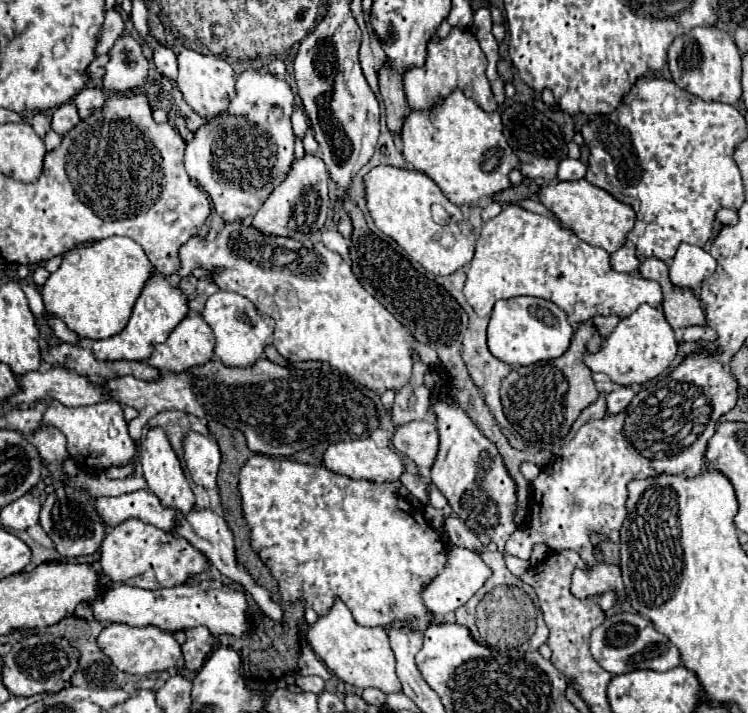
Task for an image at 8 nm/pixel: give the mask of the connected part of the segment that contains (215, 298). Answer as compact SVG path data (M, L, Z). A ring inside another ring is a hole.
M217 292L209 296L203 310L203 320L215 334L215 356L227 366L251 366L263 354L263 348L273 334L271 320L259 316L257 308L237 292Z

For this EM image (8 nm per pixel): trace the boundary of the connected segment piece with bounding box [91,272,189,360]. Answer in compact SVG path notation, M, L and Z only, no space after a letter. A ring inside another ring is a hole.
M153 272L153 276L147 280L141 296L133 306L133 314L125 330L107 340L93 342L91 344L93 356L97 360L147 360L153 352L153 346L167 340L171 330L187 316L187 312L189 312L187 296L177 286L171 286L161 272Z

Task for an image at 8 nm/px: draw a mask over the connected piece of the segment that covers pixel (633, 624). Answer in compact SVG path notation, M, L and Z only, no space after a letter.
M631 612L613 614L601 626L597 626L591 632L591 654L595 662L611 674L625 674L625 672L633 672L639 668L651 668L657 672L665 672L681 664L679 650L667 640L667 636L655 630L649 618L643 618L637 612L635 614Z

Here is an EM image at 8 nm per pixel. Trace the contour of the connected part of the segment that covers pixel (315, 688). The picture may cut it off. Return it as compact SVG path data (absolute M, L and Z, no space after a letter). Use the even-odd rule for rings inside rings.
M303 676L303 678L297 678L297 686L305 692L313 692L313 694L319 694L323 688L325 688L325 682L323 678L319 676Z

